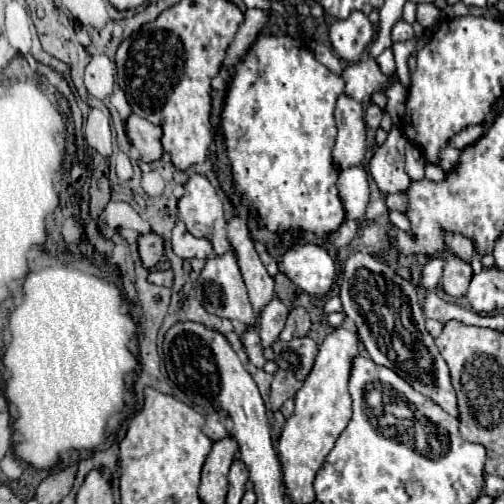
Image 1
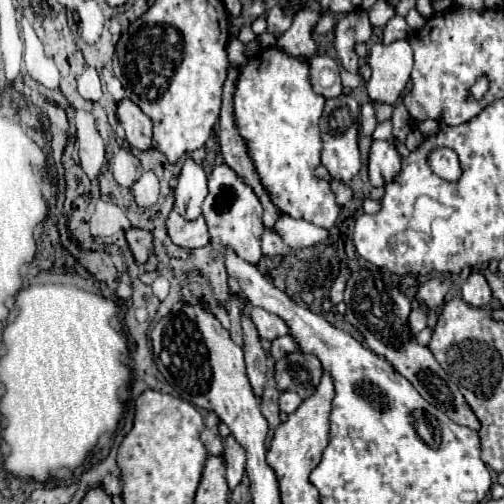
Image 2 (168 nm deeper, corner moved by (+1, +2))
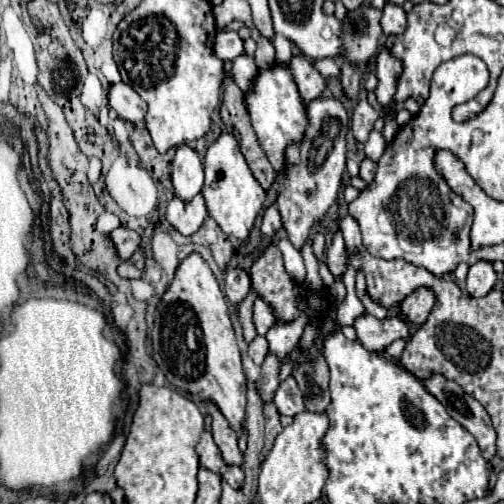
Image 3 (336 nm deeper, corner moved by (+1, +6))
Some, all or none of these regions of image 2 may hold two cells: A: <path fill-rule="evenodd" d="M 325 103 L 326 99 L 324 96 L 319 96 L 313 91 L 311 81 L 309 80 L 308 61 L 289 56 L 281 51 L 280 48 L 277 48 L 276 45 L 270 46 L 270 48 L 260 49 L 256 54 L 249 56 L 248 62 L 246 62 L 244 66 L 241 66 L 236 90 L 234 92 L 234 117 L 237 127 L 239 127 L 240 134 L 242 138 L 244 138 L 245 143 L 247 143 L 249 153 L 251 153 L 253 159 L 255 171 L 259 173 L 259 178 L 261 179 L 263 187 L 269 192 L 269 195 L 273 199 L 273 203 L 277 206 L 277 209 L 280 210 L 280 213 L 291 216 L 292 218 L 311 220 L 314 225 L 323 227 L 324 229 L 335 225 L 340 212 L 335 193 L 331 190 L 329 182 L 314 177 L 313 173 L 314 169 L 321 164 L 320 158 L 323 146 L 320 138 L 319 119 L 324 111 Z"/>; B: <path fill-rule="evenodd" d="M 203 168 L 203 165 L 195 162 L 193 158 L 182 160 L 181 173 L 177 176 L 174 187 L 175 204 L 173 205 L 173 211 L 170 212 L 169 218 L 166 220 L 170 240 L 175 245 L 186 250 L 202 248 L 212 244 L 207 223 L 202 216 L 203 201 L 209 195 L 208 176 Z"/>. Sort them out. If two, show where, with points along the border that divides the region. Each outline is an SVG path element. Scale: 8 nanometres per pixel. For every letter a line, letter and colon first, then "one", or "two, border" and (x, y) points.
A: one
B: two, border (173, 211), (178, 211), (186, 219), (194, 219), (201, 215)

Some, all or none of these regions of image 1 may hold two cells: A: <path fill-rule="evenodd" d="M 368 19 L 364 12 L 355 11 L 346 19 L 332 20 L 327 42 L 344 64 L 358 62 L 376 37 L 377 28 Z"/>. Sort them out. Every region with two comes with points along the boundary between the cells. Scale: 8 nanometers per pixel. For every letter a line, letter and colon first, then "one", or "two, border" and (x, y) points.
A: one

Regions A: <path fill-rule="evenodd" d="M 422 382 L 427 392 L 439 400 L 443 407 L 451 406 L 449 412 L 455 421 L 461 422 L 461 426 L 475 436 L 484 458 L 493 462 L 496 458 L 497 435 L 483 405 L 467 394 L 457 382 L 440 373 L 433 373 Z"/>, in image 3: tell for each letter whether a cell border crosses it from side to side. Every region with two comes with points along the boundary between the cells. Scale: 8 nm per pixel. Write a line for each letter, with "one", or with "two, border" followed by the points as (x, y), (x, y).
A: one

